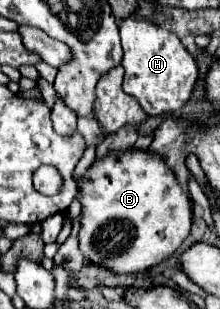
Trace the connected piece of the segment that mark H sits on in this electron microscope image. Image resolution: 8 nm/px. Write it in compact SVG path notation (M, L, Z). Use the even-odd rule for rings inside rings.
M125 18L119 30L123 46L121 66L125 68L123 92L133 96L147 116L163 116L177 112L191 98L199 78L199 68L193 56L187 52L187 48L175 34L147 20Z

